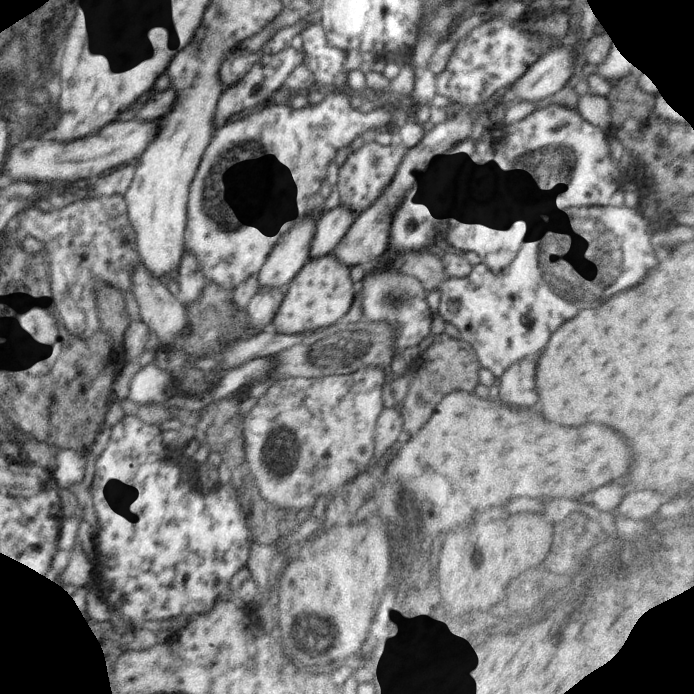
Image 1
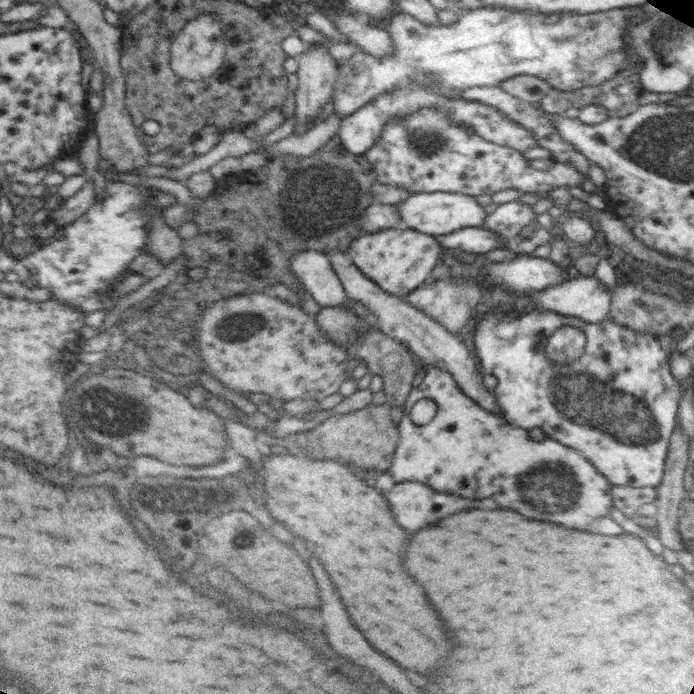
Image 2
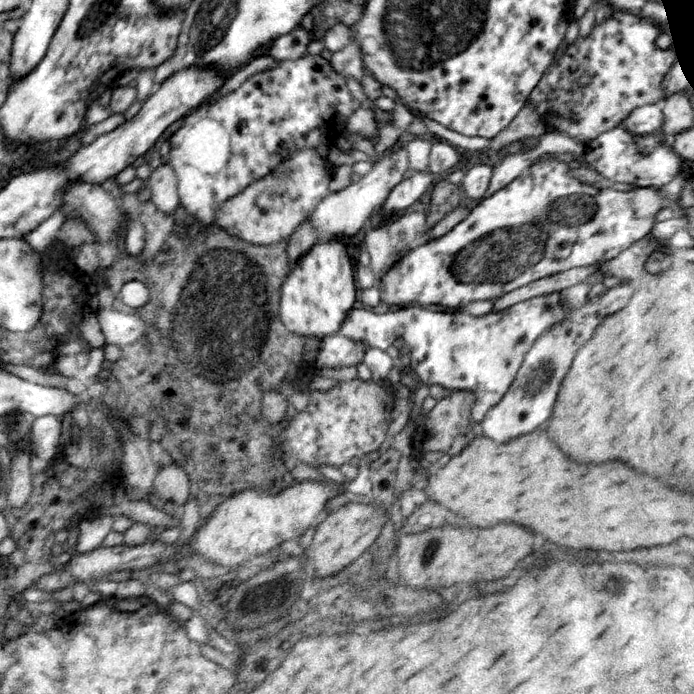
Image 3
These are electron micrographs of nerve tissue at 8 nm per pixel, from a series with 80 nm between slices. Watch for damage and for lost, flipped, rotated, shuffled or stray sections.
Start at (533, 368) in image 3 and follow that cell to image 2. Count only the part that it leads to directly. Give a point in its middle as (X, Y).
(414, 504)

